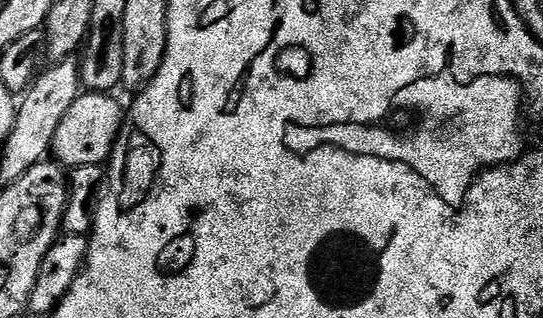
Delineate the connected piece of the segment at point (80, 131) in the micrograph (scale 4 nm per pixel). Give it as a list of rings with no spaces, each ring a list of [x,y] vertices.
[[[88,90],[76,99],[70,110],[66,110],[66,118],[62,118],[58,134],[54,134],[51,151],[51,155],[65,169],[75,170],[91,164],[103,165],[111,157],[126,119],[125,109],[120,109],[120,104],[114,97],[112,94]]]

